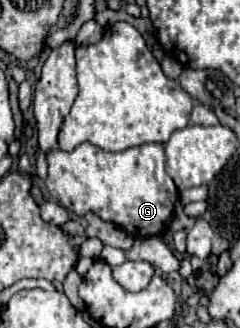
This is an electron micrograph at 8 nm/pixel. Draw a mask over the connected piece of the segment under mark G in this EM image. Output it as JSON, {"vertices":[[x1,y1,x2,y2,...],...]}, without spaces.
{"vertices":[[83,142,71,154,51,150,47,162,47,190,51,198,77,216,91,210,105,222,121,226,133,238,159,236,173,216,177,188,165,170,163,144,141,144,113,154]]}

